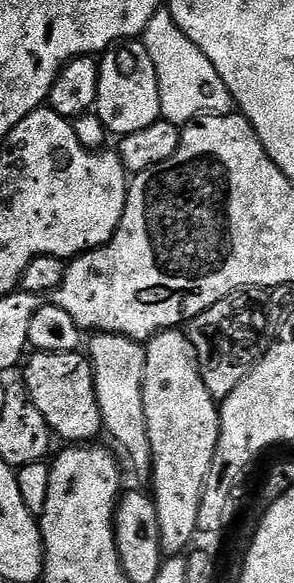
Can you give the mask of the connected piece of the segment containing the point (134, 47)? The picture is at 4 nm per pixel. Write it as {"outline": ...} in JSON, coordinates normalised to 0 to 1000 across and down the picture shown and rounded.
{"outline":[[[432,67],[364,84],[344,93],[333,120],[340,149],[327,192],[364,225],[418,235],[449,232],[449,225],[490,225],[490,218],[517,218],[517,211],[544,206],[551,185],[531,113],[480,69]]]}

